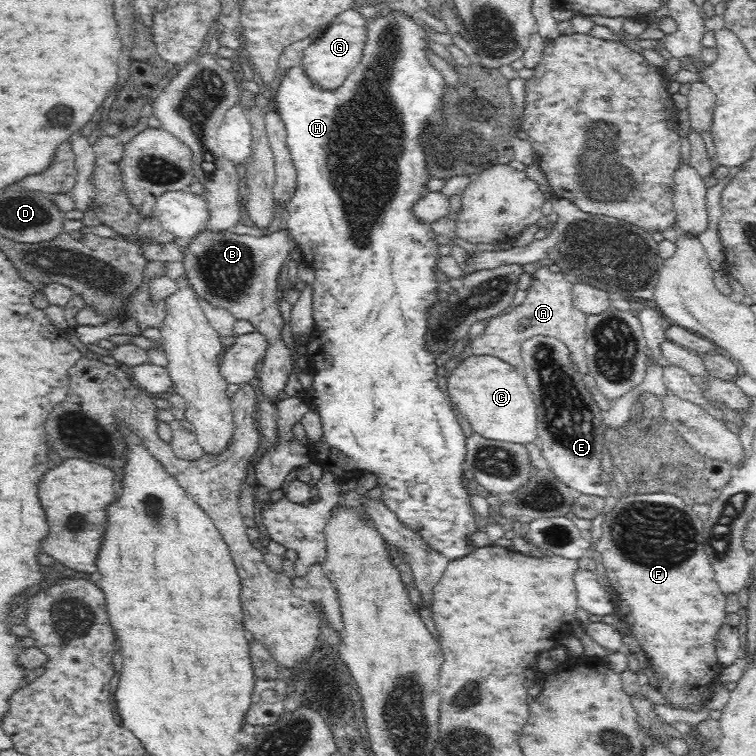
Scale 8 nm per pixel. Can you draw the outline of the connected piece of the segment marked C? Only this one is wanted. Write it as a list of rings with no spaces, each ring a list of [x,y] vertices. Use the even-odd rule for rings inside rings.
[[[466,354],[468,358],[464,358],[446,378],[449,402],[470,422],[472,432],[484,438],[524,445],[534,443],[535,400],[521,370],[494,356]]]

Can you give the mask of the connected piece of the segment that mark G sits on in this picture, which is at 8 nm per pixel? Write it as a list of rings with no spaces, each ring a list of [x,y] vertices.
[[[355,9],[344,10],[332,19],[323,32],[304,50],[304,58],[299,68],[302,68],[306,78],[324,90],[338,88],[350,70],[360,62],[362,46],[366,40],[364,17]]]

